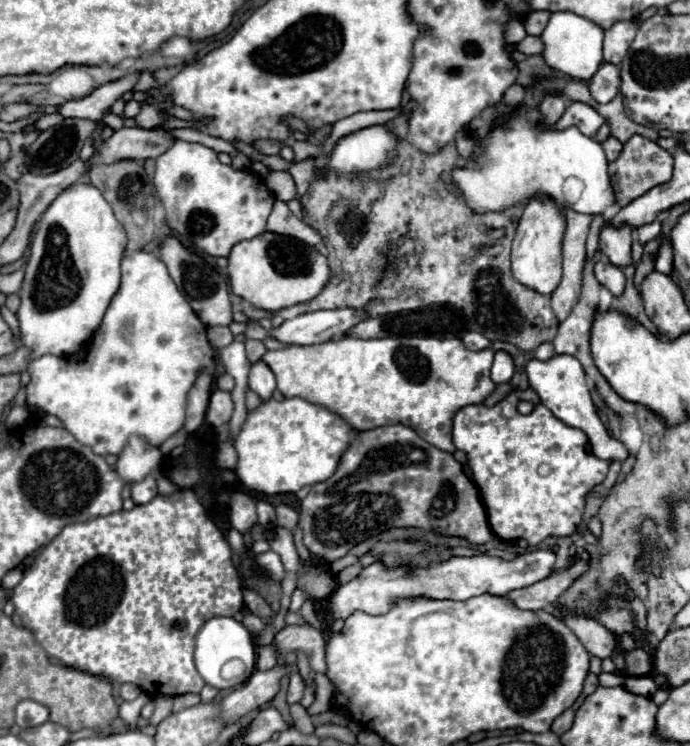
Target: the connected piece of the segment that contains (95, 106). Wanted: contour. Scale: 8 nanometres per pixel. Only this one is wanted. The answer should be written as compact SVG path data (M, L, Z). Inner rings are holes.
M133 72L129 76L123 76L121 80L107 82L99 86L95 92L91 92L85 98L71 100L59 106L59 112L63 118L87 118L87 120L101 120L105 116L105 110L123 94L131 92L137 84L141 72Z

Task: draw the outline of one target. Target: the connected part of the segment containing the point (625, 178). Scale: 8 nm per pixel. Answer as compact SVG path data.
M633 136L623 144L623 150L619 154L617 160L609 162L609 176L611 176L611 184L617 196L617 204L623 208L625 204L631 204L635 198L643 196L645 192L649 192L653 186L663 184L671 178L673 172L673 156L671 152L663 150L661 146L657 146L655 142L643 138L643 136Z

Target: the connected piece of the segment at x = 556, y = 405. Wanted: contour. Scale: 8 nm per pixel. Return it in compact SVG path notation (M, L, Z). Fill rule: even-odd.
M555 354L553 358L549 358L545 362L533 358L533 360L527 362L527 376L529 376L529 384L537 392L541 404L545 404L565 424L585 430L595 456L599 456L599 458L603 458L607 462L613 462L613 460L625 462L629 458L629 452L623 448L623 444L619 440L611 438L607 434L603 422L599 420L597 408L595 408L595 404L591 400L587 384L585 384L583 366L581 366L581 362L577 358L573 358L569 354Z

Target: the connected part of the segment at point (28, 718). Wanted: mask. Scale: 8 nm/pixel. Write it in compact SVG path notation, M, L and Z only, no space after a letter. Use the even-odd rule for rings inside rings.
M21 700L15 708L15 722L19 728L41 726L49 720L49 708L35 700Z

